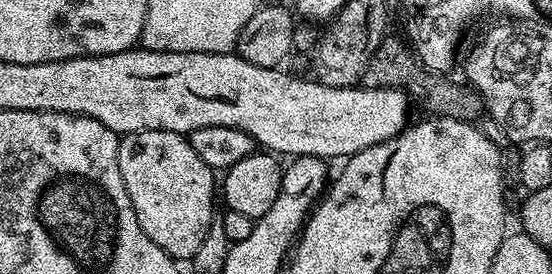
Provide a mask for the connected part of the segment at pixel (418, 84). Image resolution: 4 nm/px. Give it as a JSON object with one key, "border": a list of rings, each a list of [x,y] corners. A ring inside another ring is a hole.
{"border":[[[391,37],[372,53],[367,69],[361,78],[362,88],[365,89],[400,89],[406,93],[412,102],[415,101],[423,109],[428,109],[428,114],[437,117],[448,117],[458,121],[478,122],[479,116],[484,116],[485,106],[483,97],[470,85],[459,81],[447,81],[446,76],[436,75],[424,69],[418,60],[405,48],[404,42]]]}

